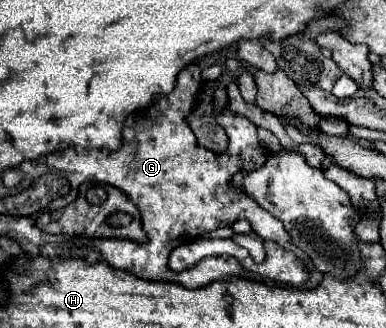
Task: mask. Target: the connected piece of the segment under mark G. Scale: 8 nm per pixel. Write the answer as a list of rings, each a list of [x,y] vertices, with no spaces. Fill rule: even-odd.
[[[189,65],[185,67],[183,73],[179,73],[177,77],[177,85],[175,89],[161,97],[155,105],[151,105],[149,109],[145,111],[155,111],[155,119],[149,115],[141,121],[131,121],[135,123],[135,127],[127,129],[129,135],[123,137],[123,145],[121,149],[117,151],[109,151],[109,149],[81,149],[81,147],[71,147],[71,149],[63,149],[63,151],[57,151],[57,153],[51,153],[31,165],[23,163],[21,169],[37,169],[39,165],[45,167],[45,171],[63,171],[67,181],[71,183],[71,199],[75,199],[77,195],[77,187],[81,183],[109,183],[117,189],[121,189],[131,201],[135,201],[135,207],[139,209],[141,217],[143,217],[143,231],[147,233],[147,243],[145,245],[139,245],[135,241],[129,241],[129,245],[123,245],[123,247],[113,247],[113,239],[105,241],[105,243],[97,243],[99,245],[99,251],[103,253],[105,261],[115,267],[115,269],[125,269],[137,277],[145,277],[149,281],[175,281],[175,283],[181,283],[185,287],[205,287],[209,281],[217,281],[219,277],[227,277],[227,275],[235,275],[233,269],[229,269],[229,265],[212,265],[212,257],[207,257],[197,263],[197,267],[193,269],[187,269],[183,273],[175,273],[169,269],[167,265],[167,259],[169,259],[169,253],[177,247],[177,245],[183,245],[183,243],[189,243],[193,239],[197,239],[199,235],[207,233],[207,231],[213,231],[217,227],[231,226],[237,220],[247,219],[251,228],[259,237],[264,241],[273,240],[277,241],[283,249],[287,251],[293,251],[297,257],[302,258],[305,265],[311,271],[309,275],[309,281],[303,285],[305,289],[315,289],[323,279],[323,273],[317,271],[315,267],[310,263],[305,253],[291,241],[289,233],[285,231],[283,223],[273,217],[269,211],[265,211],[263,207],[257,205],[255,199],[251,199],[249,195],[245,195],[241,189],[233,187],[231,185],[231,177],[237,173],[237,171],[253,171],[257,167],[261,167],[263,163],[267,161],[269,152],[267,149],[263,149],[259,145],[259,139],[257,139],[257,127],[253,123],[249,123],[247,119],[243,119],[241,115],[233,115],[231,111],[225,111],[223,115],[219,115],[217,122],[221,125],[228,136],[229,143],[227,151],[225,153],[213,153],[209,149],[203,149],[197,145],[197,139],[187,123],[187,117],[191,115],[191,111],[195,109],[195,103],[197,103],[197,93],[199,93],[199,85],[201,85],[201,69],[199,65]]]

